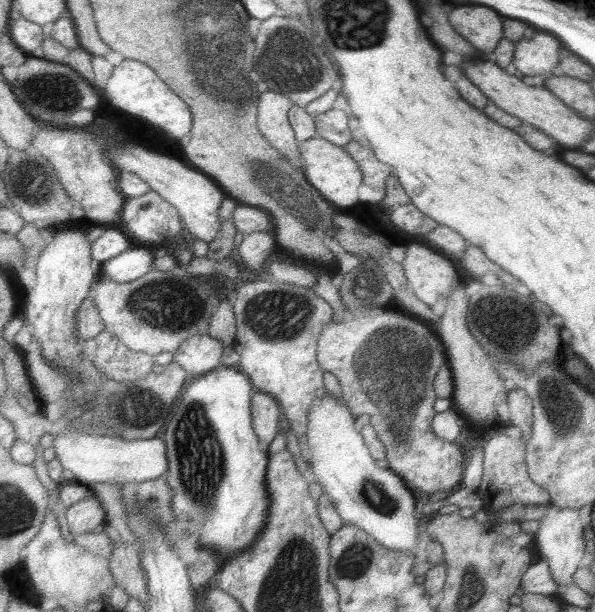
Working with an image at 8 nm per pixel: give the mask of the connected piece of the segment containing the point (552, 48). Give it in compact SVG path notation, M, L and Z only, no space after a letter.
M535 33L533 37L527 35L523 41L515 45L513 65L523 75L543 75L551 73L559 61L559 47L561 41L547 33Z

